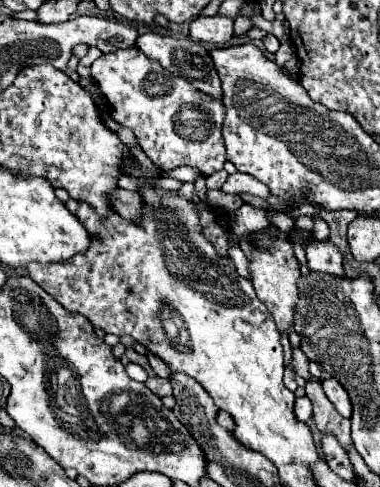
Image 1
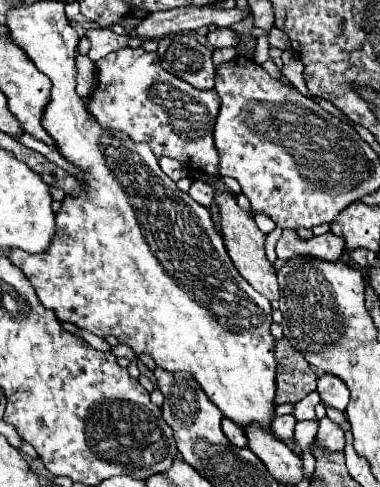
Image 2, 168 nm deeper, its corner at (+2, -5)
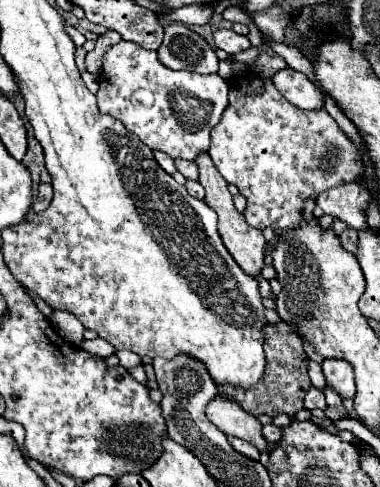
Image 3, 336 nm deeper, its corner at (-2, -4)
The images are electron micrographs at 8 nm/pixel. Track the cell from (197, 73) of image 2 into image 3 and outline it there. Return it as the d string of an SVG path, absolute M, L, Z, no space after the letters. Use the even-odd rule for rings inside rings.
M172 22L164 28L164 42L158 48L158 60L170 70L188 70L196 74L218 72L218 56L212 46L180 22Z

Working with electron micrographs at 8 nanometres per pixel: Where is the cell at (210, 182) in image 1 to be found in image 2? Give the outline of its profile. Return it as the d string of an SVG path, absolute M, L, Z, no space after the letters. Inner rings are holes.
M196 179L196 181L192 183L188 195L190 195L196 203L200 203L200 205L204 205L204 207L210 207L210 205L212 205L212 199L214 199L214 189L212 189L210 185L206 185L204 181Z

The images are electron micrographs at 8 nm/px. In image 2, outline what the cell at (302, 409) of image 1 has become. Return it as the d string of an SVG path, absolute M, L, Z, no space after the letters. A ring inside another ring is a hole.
M282 415L276 417L276 423L272 423L272 431L276 431L276 437L280 441L290 441L294 437L294 425L298 419L294 415Z

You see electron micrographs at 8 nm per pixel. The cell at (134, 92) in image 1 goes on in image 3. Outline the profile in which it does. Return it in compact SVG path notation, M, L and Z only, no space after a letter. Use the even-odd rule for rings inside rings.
M120 40L108 52L102 56L102 72L98 76L100 90L96 94L98 98L98 110L102 114L108 114L116 120L120 120L128 132L136 134L150 150L162 150L172 158L186 158L194 160L200 152L206 152L210 146L210 130L220 122L222 112L228 106L228 82L218 76L200 76L194 72L174 72L160 64L156 58L156 52L144 50L142 46L136 46L134 42Z

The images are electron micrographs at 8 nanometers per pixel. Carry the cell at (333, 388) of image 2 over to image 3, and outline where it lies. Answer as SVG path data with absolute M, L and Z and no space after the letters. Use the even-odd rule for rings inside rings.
M328 358L322 364L324 368L324 376L326 382L340 394L346 398L352 398L356 394L356 386L354 386L354 372L352 366L340 358Z

